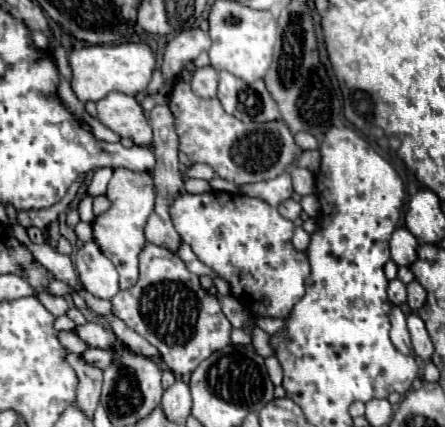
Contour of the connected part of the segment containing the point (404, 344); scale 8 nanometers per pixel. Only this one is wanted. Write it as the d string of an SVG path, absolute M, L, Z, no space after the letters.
M398 306L392 308L392 314L390 314L390 322L392 322L392 328L390 328L390 340L394 342L394 348L402 354L412 354L412 346L410 346L410 334L408 334L408 328L406 328L406 316L402 314L402 310Z

